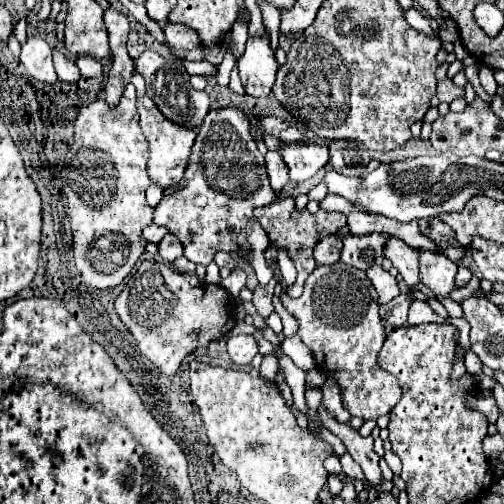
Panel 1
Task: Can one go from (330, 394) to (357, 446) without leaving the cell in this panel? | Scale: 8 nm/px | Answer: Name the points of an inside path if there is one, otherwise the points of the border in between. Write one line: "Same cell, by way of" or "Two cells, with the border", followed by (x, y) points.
Two cells, with the border (321, 402), (325, 410), (330, 414), (330, 417), (333, 417), (340, 423), (350, 422)

